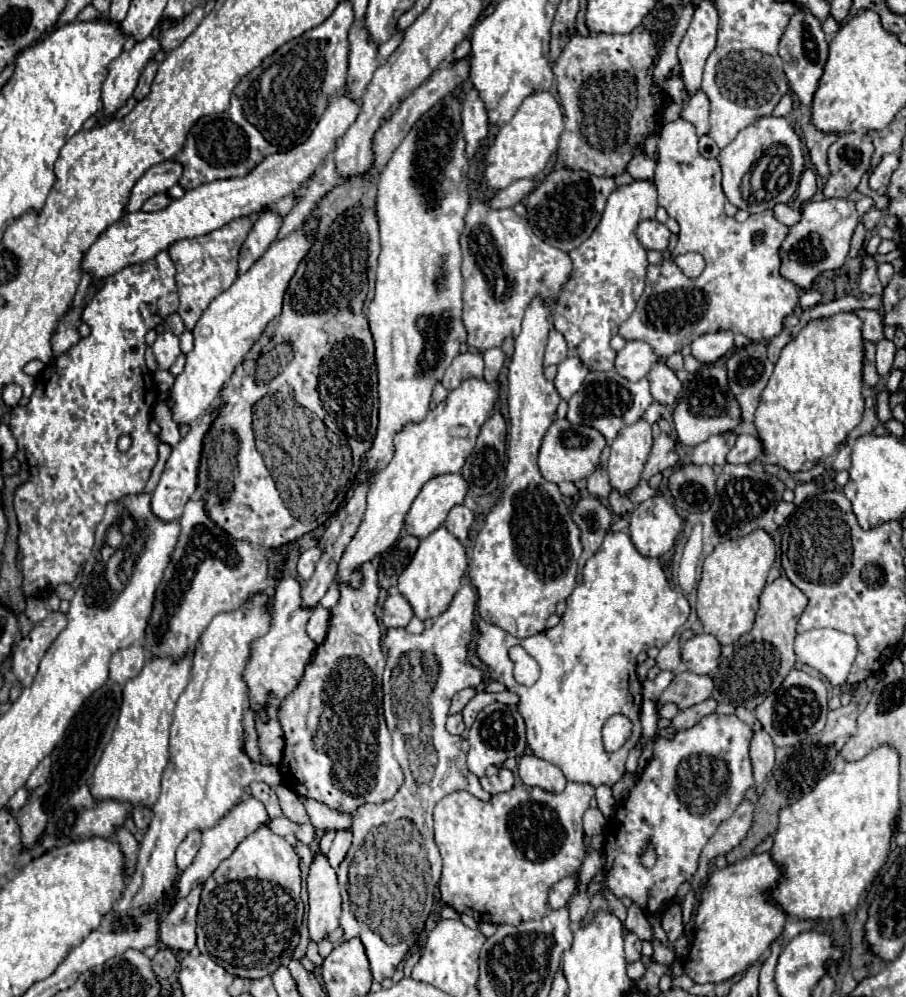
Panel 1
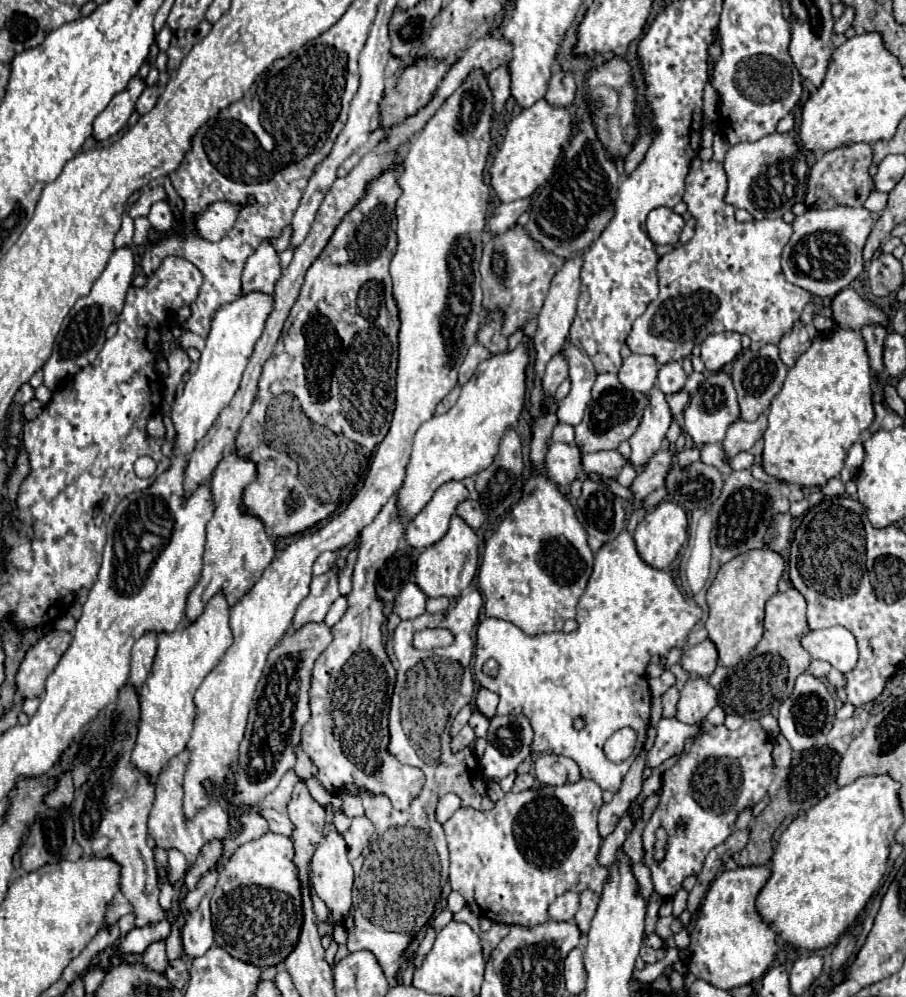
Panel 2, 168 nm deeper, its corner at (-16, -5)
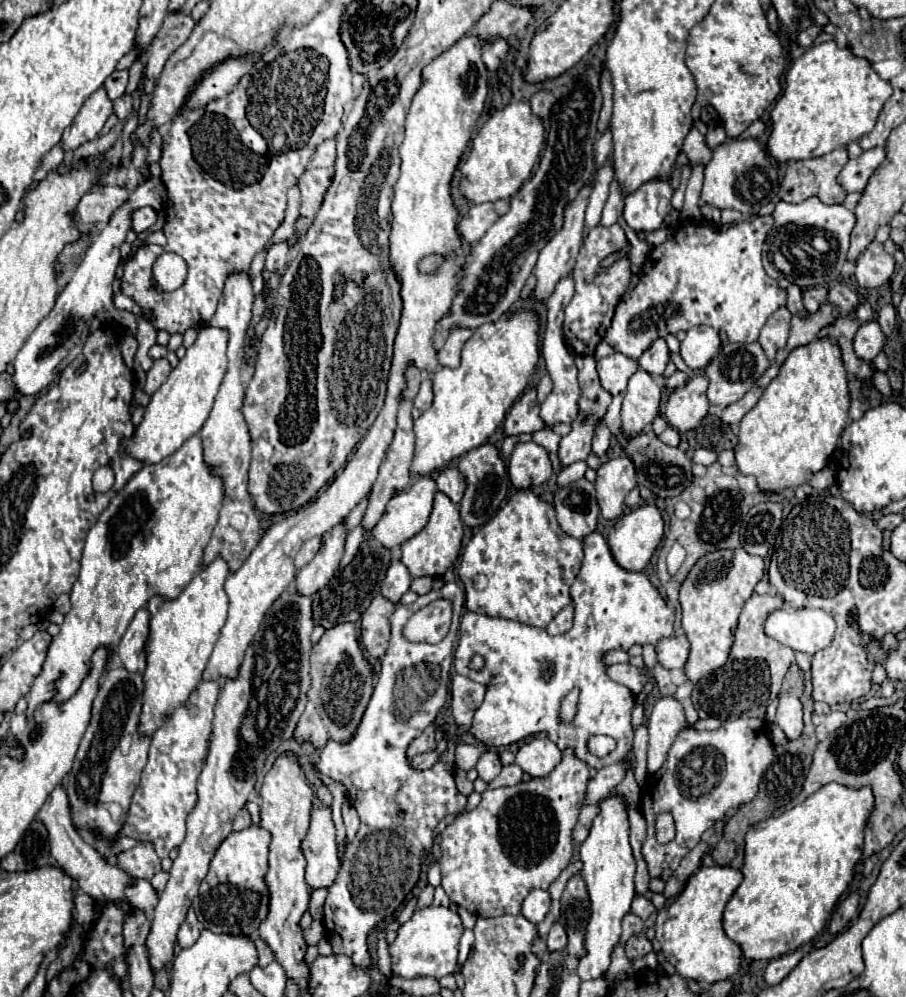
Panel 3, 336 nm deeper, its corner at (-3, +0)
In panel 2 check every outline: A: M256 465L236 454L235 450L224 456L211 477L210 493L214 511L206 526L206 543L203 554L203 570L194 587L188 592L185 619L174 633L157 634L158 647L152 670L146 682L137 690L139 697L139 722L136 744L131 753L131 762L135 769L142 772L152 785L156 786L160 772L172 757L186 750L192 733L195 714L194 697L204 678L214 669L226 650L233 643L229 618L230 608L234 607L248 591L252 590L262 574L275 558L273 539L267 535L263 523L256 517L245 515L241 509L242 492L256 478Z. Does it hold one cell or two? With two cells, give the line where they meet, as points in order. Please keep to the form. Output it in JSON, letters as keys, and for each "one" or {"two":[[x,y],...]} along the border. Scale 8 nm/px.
{"A":{"two":[[229,608],[223,595],[218,592],[205,605],[203,611],[193,623],[182,625]]}}

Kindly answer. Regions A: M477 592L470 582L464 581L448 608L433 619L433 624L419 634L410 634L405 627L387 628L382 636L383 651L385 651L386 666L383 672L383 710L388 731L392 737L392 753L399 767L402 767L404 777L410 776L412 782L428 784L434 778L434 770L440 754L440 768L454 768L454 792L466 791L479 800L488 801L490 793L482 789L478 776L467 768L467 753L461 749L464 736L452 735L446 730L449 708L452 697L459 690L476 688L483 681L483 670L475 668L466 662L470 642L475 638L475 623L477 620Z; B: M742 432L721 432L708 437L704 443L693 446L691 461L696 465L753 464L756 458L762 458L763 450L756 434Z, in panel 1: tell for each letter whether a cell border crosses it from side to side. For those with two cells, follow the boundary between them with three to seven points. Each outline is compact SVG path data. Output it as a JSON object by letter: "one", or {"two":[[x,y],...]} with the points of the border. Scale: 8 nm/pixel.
{"A":"one","B":{"two":[[738,432],[734,443],[725,455],[726,463]]}}

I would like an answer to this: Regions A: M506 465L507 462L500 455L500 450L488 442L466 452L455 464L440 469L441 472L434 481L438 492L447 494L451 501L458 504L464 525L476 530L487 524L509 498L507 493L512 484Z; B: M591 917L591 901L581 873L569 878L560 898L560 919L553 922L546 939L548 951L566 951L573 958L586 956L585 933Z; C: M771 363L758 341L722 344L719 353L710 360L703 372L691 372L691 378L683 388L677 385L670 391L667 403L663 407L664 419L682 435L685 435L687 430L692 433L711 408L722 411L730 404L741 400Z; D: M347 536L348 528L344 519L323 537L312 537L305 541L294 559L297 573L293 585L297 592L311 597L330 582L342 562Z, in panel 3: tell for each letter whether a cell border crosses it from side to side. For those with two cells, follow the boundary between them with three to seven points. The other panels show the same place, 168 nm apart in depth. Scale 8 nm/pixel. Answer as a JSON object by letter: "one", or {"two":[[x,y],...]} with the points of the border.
{"A":{"two":[[455,464],[465,480],[464,491],[458,503]]},"B":{"two":[[559,920],[566,933],[565,949]]},"C":{"two":[[703,372],[707,381],[706,398],[711,407]]},"D":{"two":[[320,537],[320,544],[314,556],[297,570]]}}

